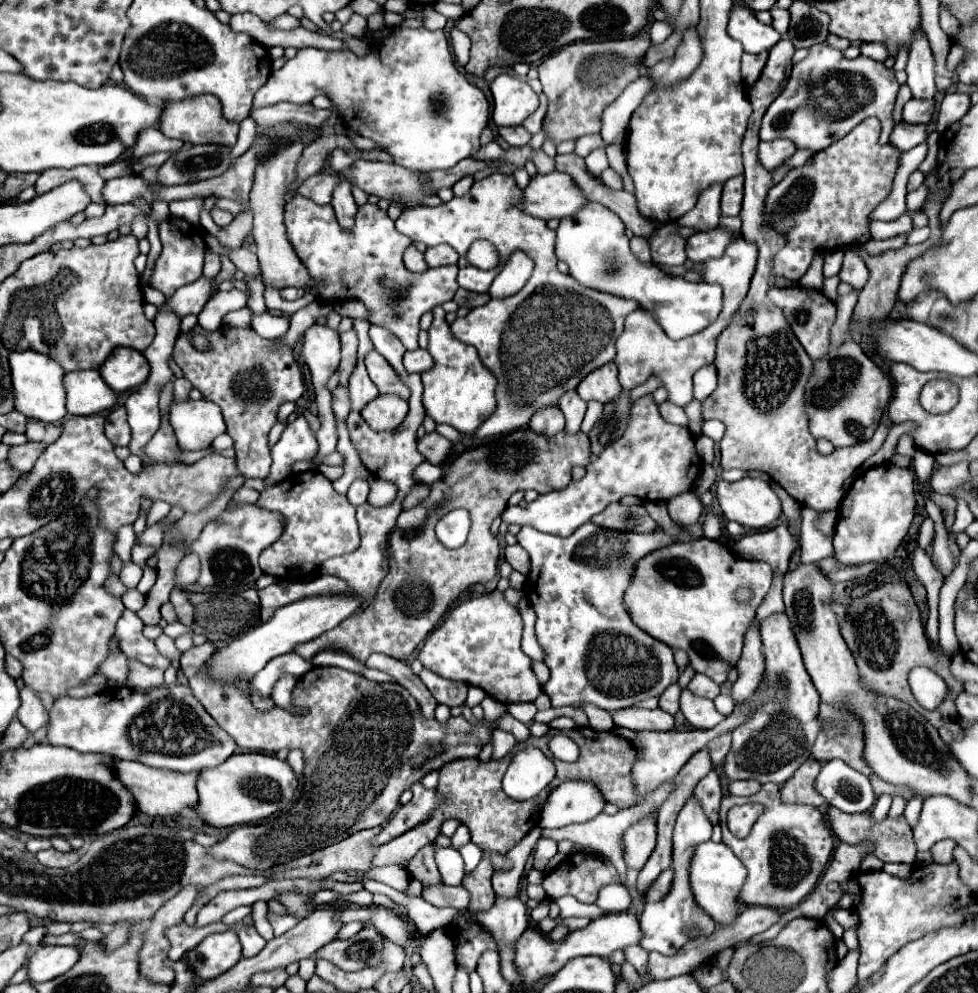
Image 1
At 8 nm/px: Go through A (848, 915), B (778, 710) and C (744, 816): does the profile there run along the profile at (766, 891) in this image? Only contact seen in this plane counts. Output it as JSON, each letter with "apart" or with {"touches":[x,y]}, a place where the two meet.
{"A":"apart","B":{"touches":[771,782]},"C":{"touches":[754,822]}}

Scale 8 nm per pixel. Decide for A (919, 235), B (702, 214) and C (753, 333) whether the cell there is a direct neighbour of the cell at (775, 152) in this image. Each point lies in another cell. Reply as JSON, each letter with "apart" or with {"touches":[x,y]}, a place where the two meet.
{"A":"apart","B":"apart","C":{"touches":[759,158]}}

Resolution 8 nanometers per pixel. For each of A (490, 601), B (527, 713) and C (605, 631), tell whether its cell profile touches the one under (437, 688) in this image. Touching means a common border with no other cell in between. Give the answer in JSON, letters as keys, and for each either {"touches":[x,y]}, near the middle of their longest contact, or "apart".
{"A":{"touches":[445,677]},"B":"apart","C":"apart"}

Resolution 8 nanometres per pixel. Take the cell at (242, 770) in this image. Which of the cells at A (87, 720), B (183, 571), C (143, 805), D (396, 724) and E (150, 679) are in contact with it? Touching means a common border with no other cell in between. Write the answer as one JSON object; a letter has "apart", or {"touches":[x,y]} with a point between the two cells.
{"A":{"touches":[217,765]},"B":"apart","C":{"touches":[197,790]},"D":{"touches":[265,820]},"E":"apart"}

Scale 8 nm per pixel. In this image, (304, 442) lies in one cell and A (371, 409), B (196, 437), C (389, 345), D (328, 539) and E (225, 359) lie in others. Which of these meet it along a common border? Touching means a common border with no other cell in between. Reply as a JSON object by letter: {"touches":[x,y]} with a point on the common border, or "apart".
{"A":"apart","B":"apart","C":"apart","D":{"touches":[283,479]},"E":{"touches":[271,463]}}

